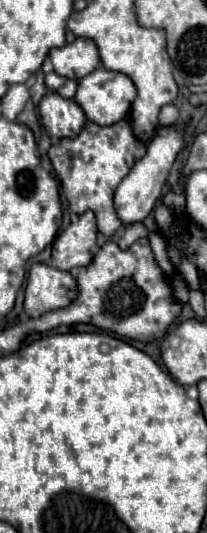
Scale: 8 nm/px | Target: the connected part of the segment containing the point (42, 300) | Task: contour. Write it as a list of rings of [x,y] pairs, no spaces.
[[[33,264],[25,288],[25,312],[39,318],[45,312],[69,306],[77,298],[77,282],[69,272],[49,264]]]

